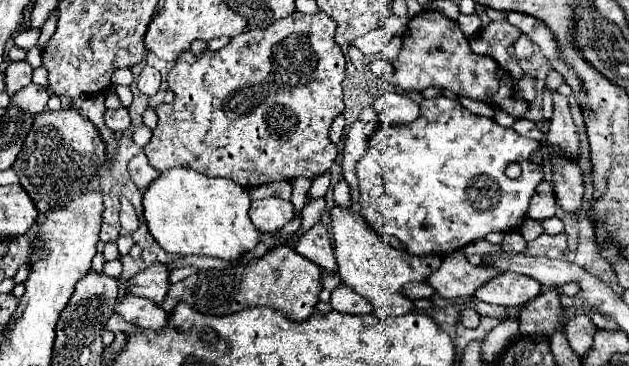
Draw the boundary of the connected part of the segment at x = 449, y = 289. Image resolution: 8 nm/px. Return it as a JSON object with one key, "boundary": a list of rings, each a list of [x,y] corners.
{"boundary":[[[457,250],[451,252],[425,282],[441,298],[451,300],[459,296],[473,296],[477,286],[483,286],[493,276],[497,276],[497,270],[481,270],[481,266],[473,266],[465,260],[463,252]]]}

